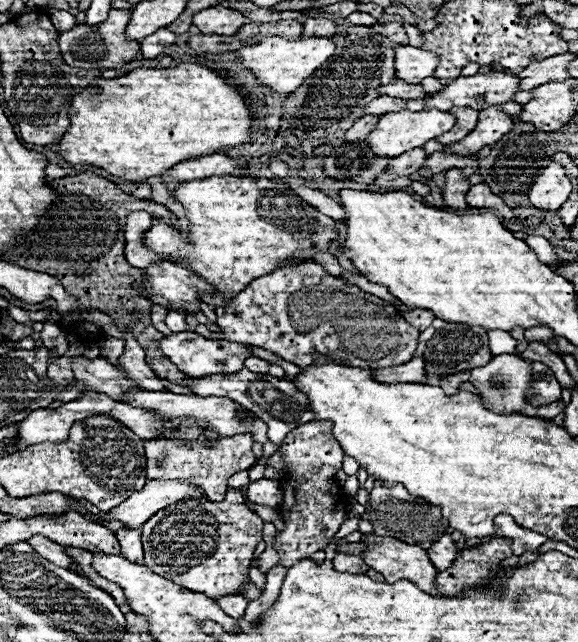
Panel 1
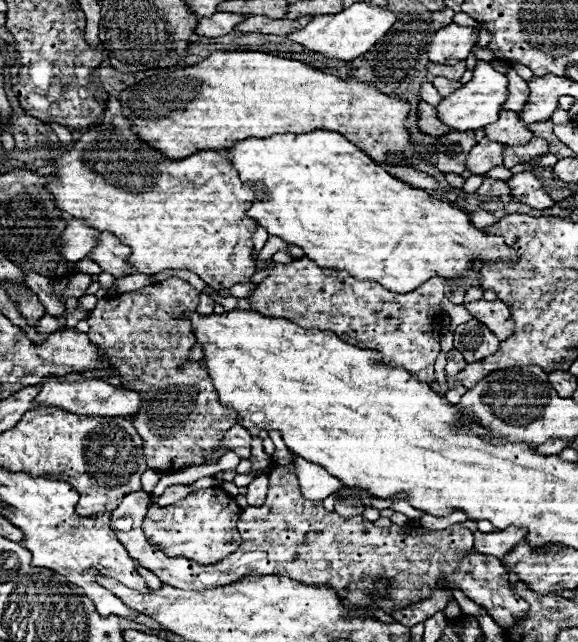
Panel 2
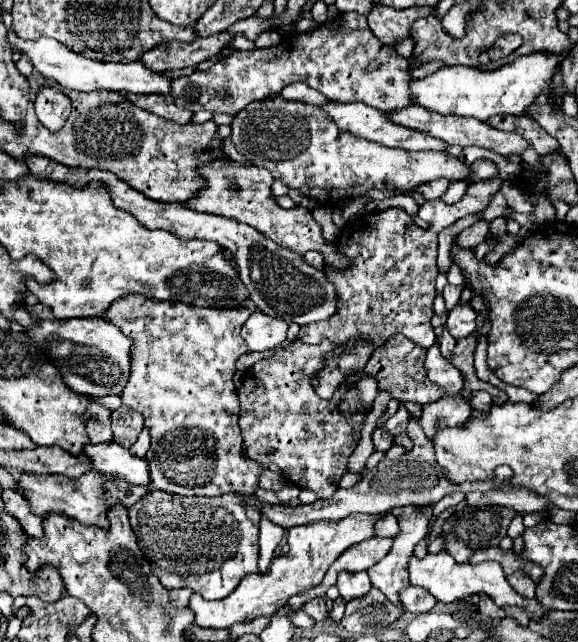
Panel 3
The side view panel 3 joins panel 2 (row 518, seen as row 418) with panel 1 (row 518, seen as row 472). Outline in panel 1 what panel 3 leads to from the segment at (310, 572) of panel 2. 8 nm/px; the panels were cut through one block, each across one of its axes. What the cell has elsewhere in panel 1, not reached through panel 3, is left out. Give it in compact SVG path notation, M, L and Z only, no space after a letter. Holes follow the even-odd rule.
M318 420L294 428L284 438L280 450L284 454L288 470L288 478L282 482L284 488L282 520L286 528L274 536L272 544L280 552L278 564L290 568L300 558L308 558L310 554L324 550L328 546L332 536L338 532L340 524L346 520L349 506L346 505L348 496L344 496L342 488L334 480L334 474L342 468L344 452L332 436L330 420Z

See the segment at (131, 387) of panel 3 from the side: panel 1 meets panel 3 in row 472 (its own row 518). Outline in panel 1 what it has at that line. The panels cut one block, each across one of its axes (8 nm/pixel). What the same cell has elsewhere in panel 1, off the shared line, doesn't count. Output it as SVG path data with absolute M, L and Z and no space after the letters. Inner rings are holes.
M228 488L222 502L182 500L162 508L142 526L144 566L184 588L204 592L212 600L242 594L248 582L250 558L262 538L264 526L244 502L240 490Z

